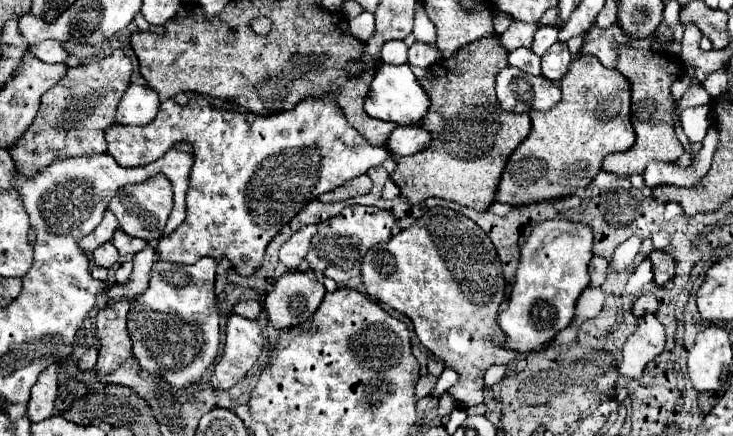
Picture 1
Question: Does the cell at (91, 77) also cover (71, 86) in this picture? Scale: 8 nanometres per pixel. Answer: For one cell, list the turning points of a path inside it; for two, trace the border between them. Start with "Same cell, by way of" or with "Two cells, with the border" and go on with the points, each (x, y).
Same cell, by way of (80, 78)

